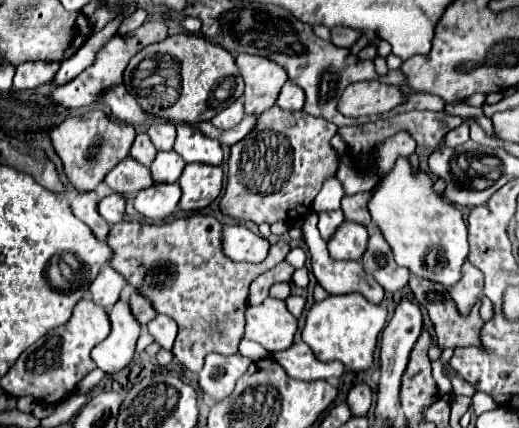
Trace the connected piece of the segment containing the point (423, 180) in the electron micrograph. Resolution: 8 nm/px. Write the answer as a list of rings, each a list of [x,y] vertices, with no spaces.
[[[399,157],[393,171],[383,179],[381,189],[373,193],[369,201],[369,211],[373,223],[383,231],[385,241],[391,245],[395,253],[397,265],[409,269],[413,275],[439,281],[433,277],[435,271],[427,269],[427,253],[429,249],[437,247],[443,255],[443,267],[439,271],[449,273],[451,269],[451,287],[461,279],[461,265],[469,255],[469,241],[467,241],[467,223],[459,209],[447,203],[447,199],[435,195],[433,181],[427,173],[417,171],[411,173],[411,165],[407,159]]]

